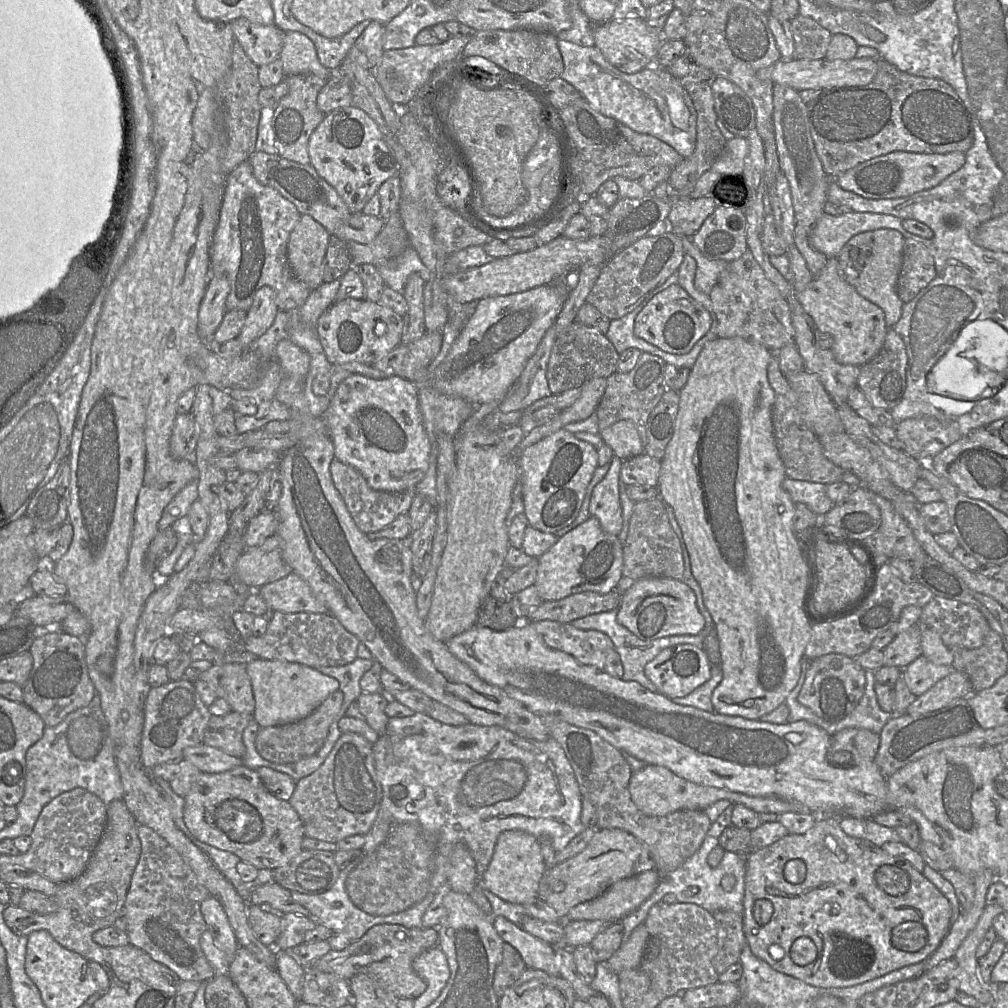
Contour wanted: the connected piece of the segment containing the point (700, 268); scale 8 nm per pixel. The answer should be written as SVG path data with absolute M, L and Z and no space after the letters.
M680 237L685 253L692 256L697 264L697 270L694 279L695 288L704 294L710 295L720 275L729 265L729 262L725 260L712 260L707 258L696 247L691 237Z

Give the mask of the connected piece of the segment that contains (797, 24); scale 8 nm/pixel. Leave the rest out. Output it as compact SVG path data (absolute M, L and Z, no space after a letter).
M797 15L790 21L794 40L794 58L818 60L826 56L832 34L812 18Z

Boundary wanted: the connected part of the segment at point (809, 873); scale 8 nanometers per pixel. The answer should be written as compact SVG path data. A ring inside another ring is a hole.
M840 817L817 818L815 825L804 834L788 834L764 848L752 849L747 856L745 895L743 901L743 931L752 953L774 970L820 988L843 988L860 985L891 971L927 960L940 946L951 927L952 907L946 896L921 872L901 857L893 857L881 846L848 836L840 826ZM833 836L841 850L841 859L825 846L825 837Z

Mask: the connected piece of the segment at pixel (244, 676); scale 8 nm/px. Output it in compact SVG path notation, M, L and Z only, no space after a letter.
M213 663L207 671L192 680L197 679L205 681L218 698L225 699L232 711L253 715L255 699L246 663Z

